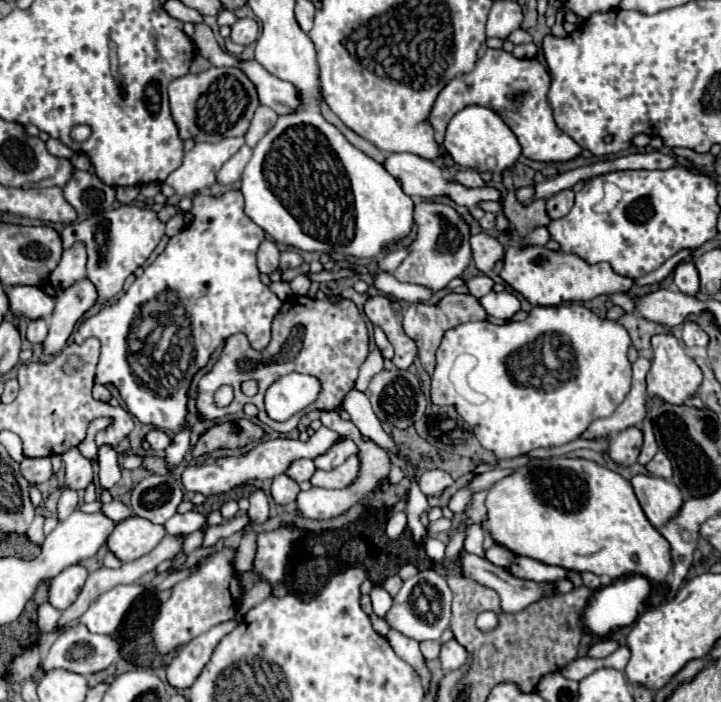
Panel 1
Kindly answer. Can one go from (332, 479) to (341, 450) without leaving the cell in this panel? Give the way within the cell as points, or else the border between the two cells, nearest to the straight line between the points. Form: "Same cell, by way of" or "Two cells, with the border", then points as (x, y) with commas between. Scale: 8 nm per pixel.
Two cells, with the border (317, 469), (323, 469), (324, 471), (335, 469), (336, 467), (343, 465), (344, 461), (346, 461), (348, 457), (358, 454)

